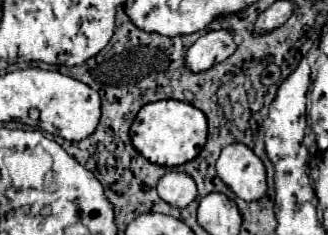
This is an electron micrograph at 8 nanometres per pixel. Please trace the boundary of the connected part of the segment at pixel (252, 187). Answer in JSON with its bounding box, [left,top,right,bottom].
[217,143,267,201]

